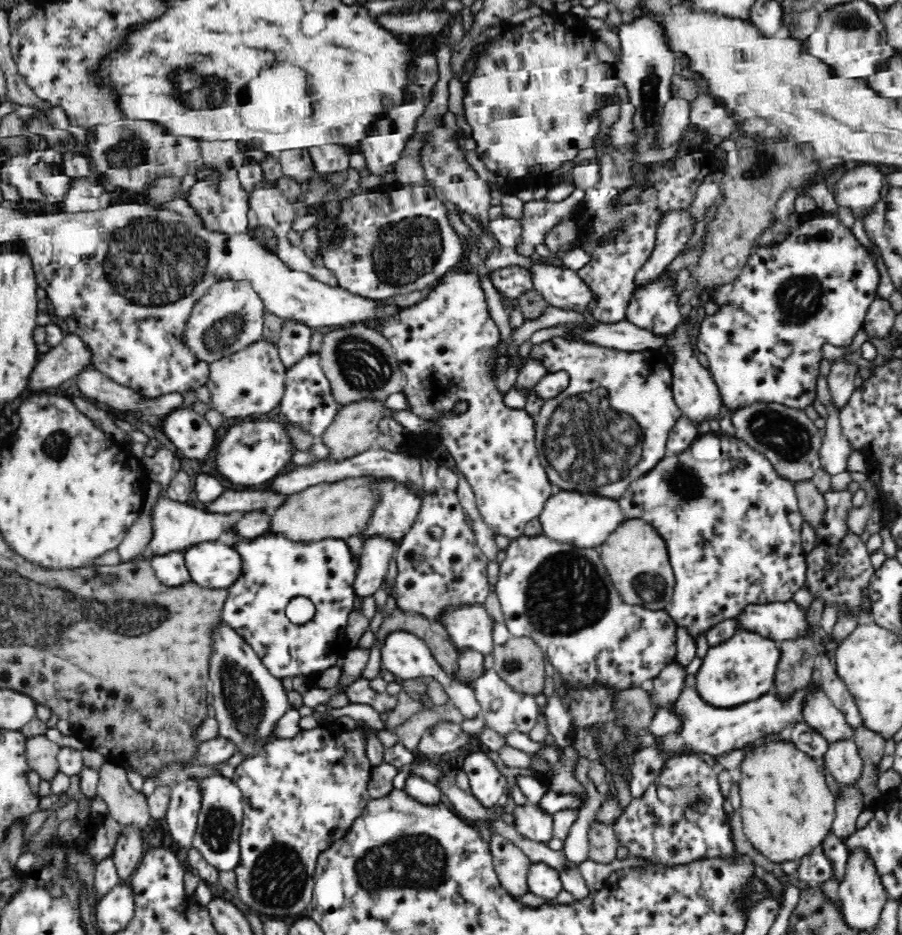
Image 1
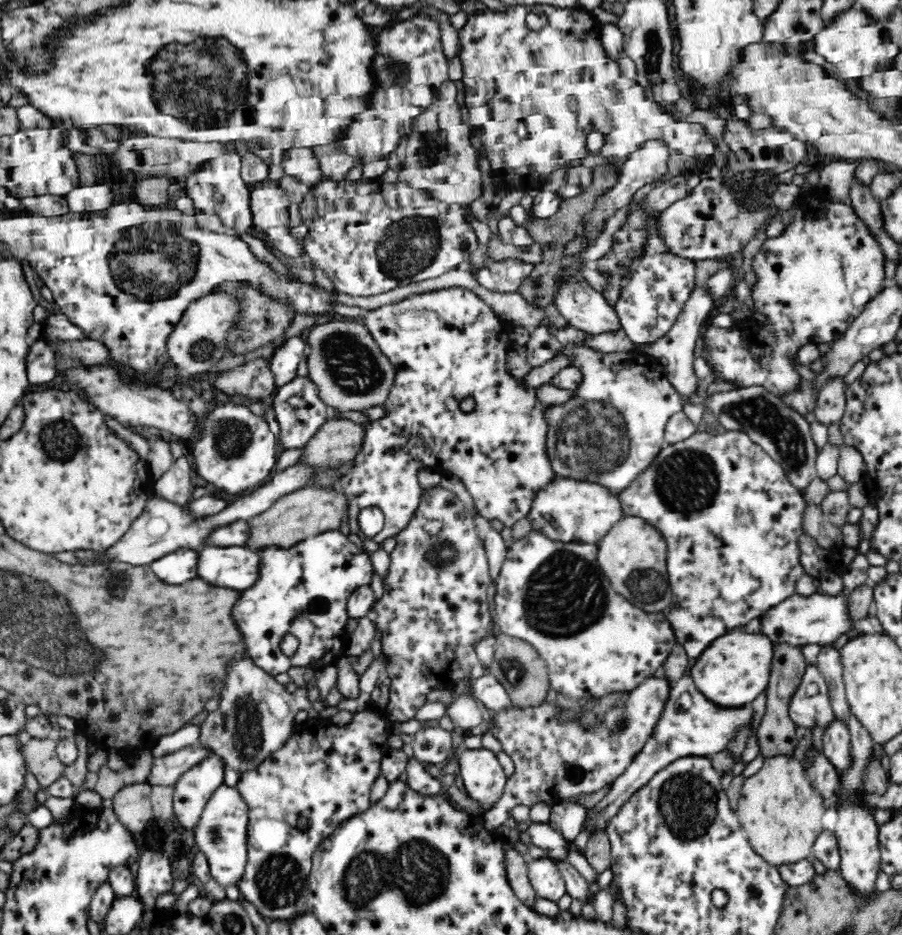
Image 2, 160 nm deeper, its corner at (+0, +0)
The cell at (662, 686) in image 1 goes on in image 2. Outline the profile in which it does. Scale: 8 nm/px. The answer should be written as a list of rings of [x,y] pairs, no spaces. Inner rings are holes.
[[[662,673],[648,678],[628,694],[624,707],[612,708],[604,722],[590,732],[577,726],[578,718],[560,722],[559,713],[563,709],[546,701],[540,706],[494,714],[488,730],[502,742],[504,751],[514,762],[515,770],[508,777],[498,804],[482,815],[483,825],[489,831],[498,831],[518,804],[531,808],[540,801],[548,802],[550,806],[554,801],[573,802],[577,794],[597,792],[616,780],[653,735],[670,699],[671,684]]]

